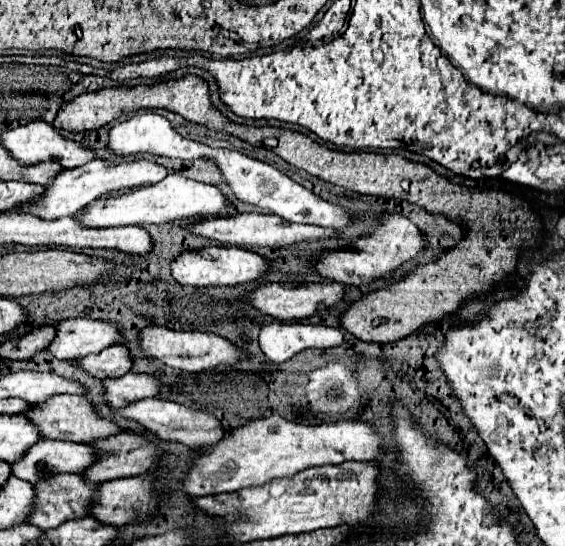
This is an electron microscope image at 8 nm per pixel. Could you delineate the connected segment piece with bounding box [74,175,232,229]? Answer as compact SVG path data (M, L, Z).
M168 175L164 181L146 185L140 189L134 189L130 193L122 193L118 197L100 197L86 205L86 209L80 215L74 215L78 223L86 227L120 227L120 225L150 225L150 223L168 223L174 219L184 217L208 217L218 215L222 209L232 207L226 197L220 193L218 187L192 181L188 177L180 175Z

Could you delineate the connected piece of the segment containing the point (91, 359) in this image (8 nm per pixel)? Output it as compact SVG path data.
M112 345L102 353L86 355L82 359L76 359L74 363L96 379L122 377L132 367L132 359L128 357L128 349L122 347L122 345Z

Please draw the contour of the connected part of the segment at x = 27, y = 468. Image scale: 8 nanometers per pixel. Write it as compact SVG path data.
M40 439L30 447L22 459L14 461L12 475L30 483L44 479L46 475L58 473L82 473L98 459L90 445L72 441L50 441Z

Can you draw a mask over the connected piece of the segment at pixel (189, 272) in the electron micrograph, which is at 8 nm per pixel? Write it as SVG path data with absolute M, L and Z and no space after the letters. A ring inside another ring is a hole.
M204 247L200 251L186 251L180 253L172 265L172 277L180 285L194 285L194 287L206 287L206 285L238 285L238 283L250 283L258 277L262 277L270 267L254 251L240 249L240 247Z

